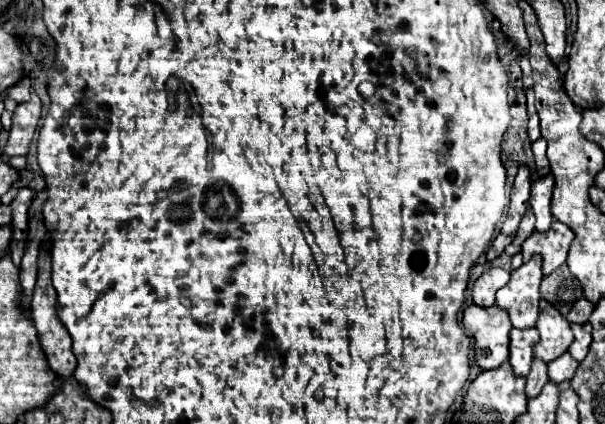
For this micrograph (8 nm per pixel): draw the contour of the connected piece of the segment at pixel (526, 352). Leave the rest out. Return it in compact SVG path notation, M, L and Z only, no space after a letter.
M511 329L509 345L509 363L515 369L515 375L527 377L533 361L533 345L539 341L539 331L531 329Z

